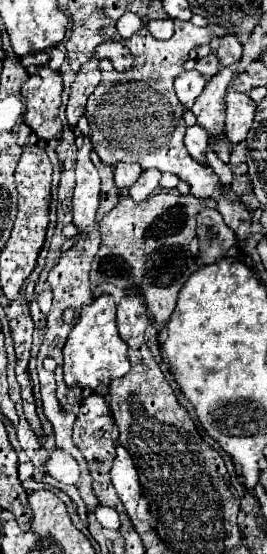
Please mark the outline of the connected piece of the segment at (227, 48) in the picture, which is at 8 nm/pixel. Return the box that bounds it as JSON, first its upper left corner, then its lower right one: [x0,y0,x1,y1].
[216,34,242,66]

